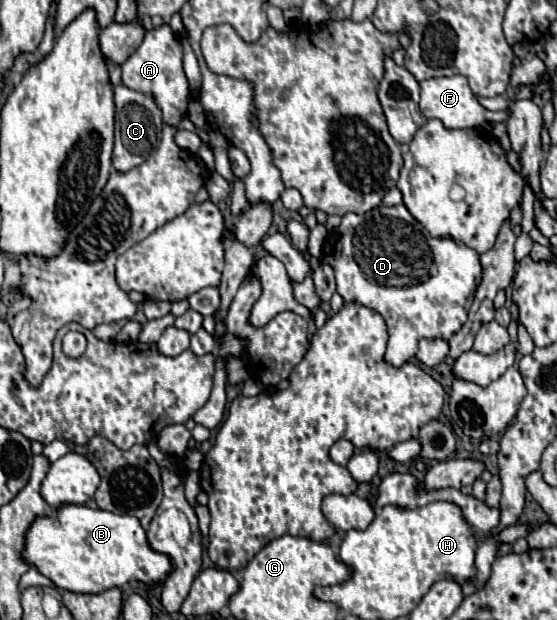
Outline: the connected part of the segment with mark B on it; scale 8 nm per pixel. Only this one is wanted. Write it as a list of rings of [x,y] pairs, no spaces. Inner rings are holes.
[[[89,506],[59,508],[57,514],[35,518],[25,534],[23,560],[47,576],[59,590],[99,594],[131,580],[153,584],[171,572],[171,560],[149,548],[143,526],[135,516],[91,510]]]

